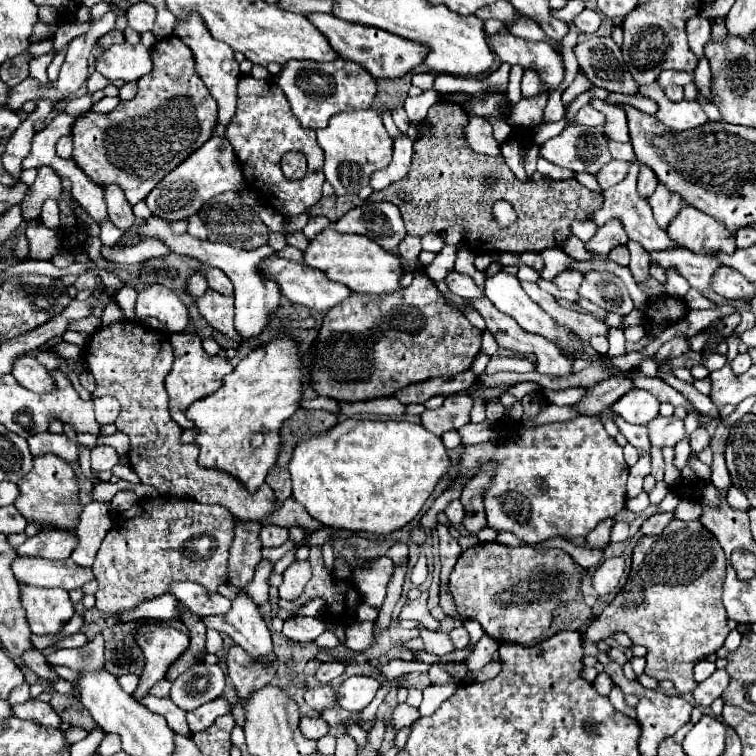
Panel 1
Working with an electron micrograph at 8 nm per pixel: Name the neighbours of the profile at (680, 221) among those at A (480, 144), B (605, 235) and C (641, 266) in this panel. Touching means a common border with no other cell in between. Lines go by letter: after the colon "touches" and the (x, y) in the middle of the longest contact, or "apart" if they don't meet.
A: apart
B: apart
C: apart

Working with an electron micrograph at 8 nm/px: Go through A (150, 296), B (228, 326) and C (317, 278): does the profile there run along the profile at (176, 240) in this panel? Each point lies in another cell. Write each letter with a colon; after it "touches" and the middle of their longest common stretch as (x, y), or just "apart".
A: apart
B: touches (234, 319)
C: touches (268, 278)

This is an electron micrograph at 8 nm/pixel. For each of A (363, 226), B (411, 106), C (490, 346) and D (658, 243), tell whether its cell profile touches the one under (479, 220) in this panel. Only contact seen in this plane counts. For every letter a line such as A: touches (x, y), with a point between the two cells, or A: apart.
A: touches (398, 210)
B: touches (430, 107)
C: apart
D: touches (598, 207)

